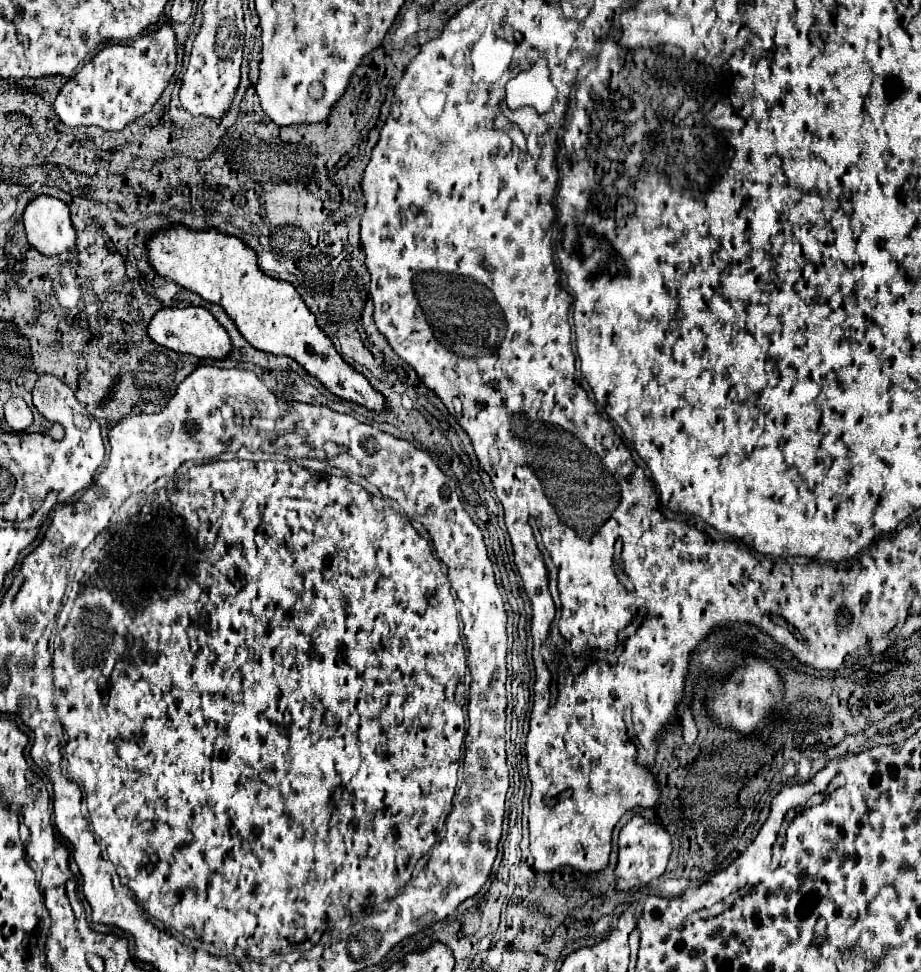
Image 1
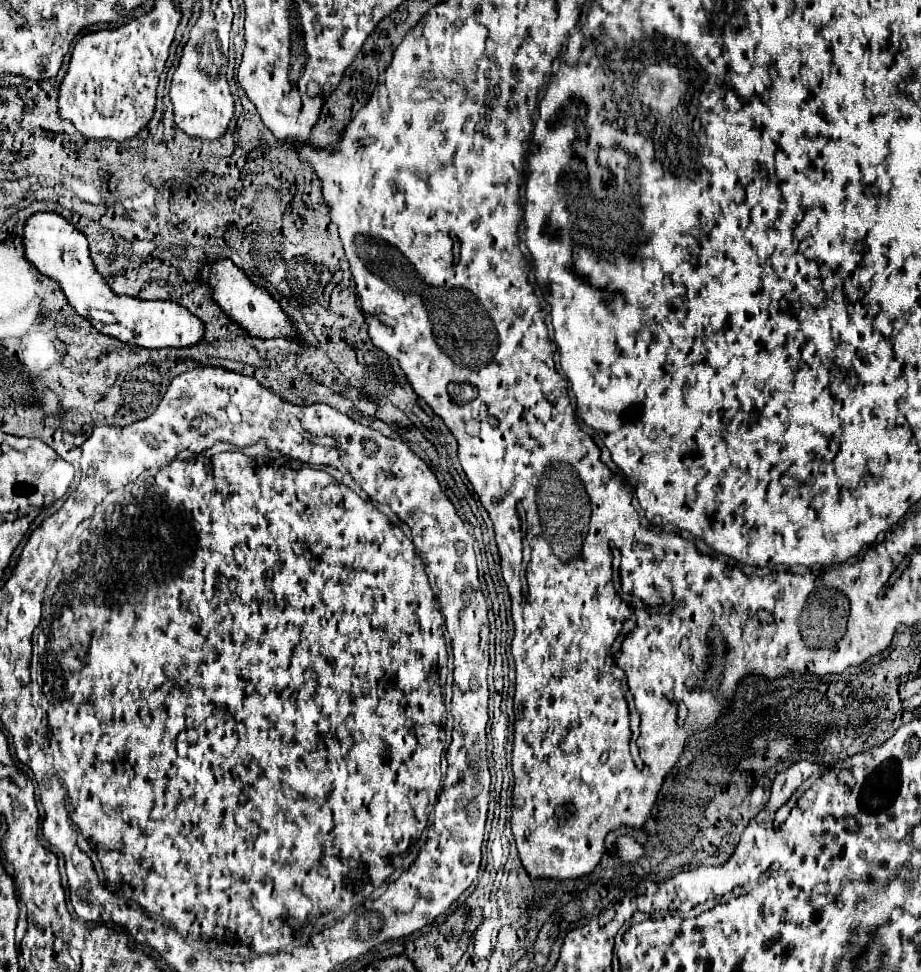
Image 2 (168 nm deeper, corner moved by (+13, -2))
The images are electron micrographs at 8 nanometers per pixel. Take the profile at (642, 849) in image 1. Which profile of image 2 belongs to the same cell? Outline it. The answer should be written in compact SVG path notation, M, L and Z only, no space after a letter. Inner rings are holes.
M619 837L617 853L623 859L623 863L635 863L639 857L643 857L643 849L637 841L633 841L633 837Z

